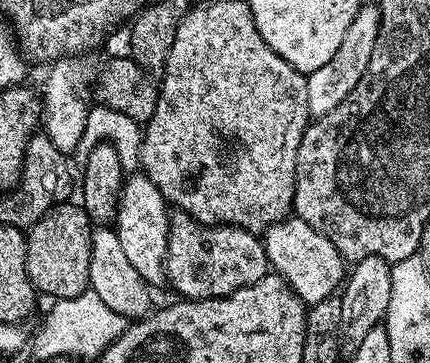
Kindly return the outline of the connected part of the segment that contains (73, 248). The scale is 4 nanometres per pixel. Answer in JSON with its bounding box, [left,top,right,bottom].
[26,201,93,300]

